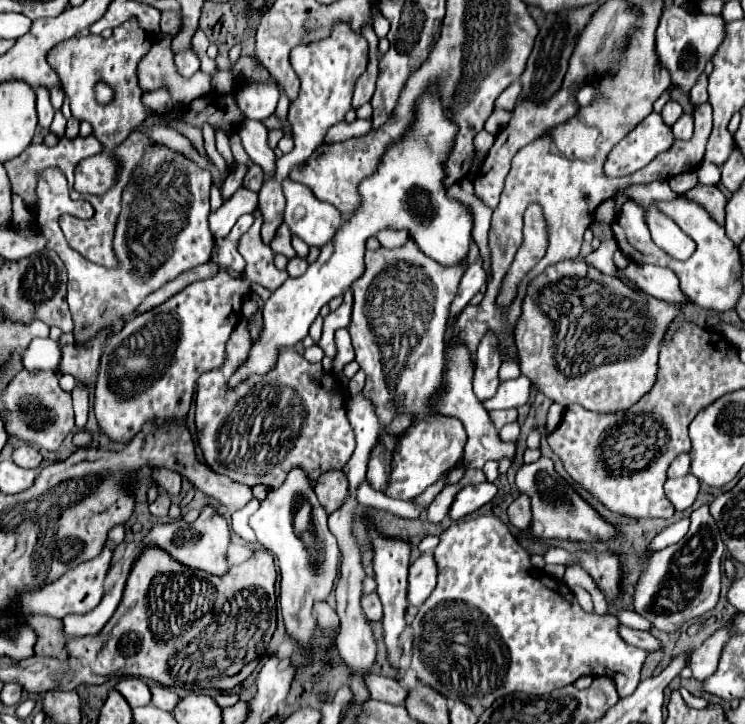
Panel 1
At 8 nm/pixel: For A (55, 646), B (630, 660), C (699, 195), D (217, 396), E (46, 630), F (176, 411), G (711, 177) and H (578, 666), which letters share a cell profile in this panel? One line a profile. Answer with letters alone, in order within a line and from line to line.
A E
B H
C
D
F
G

